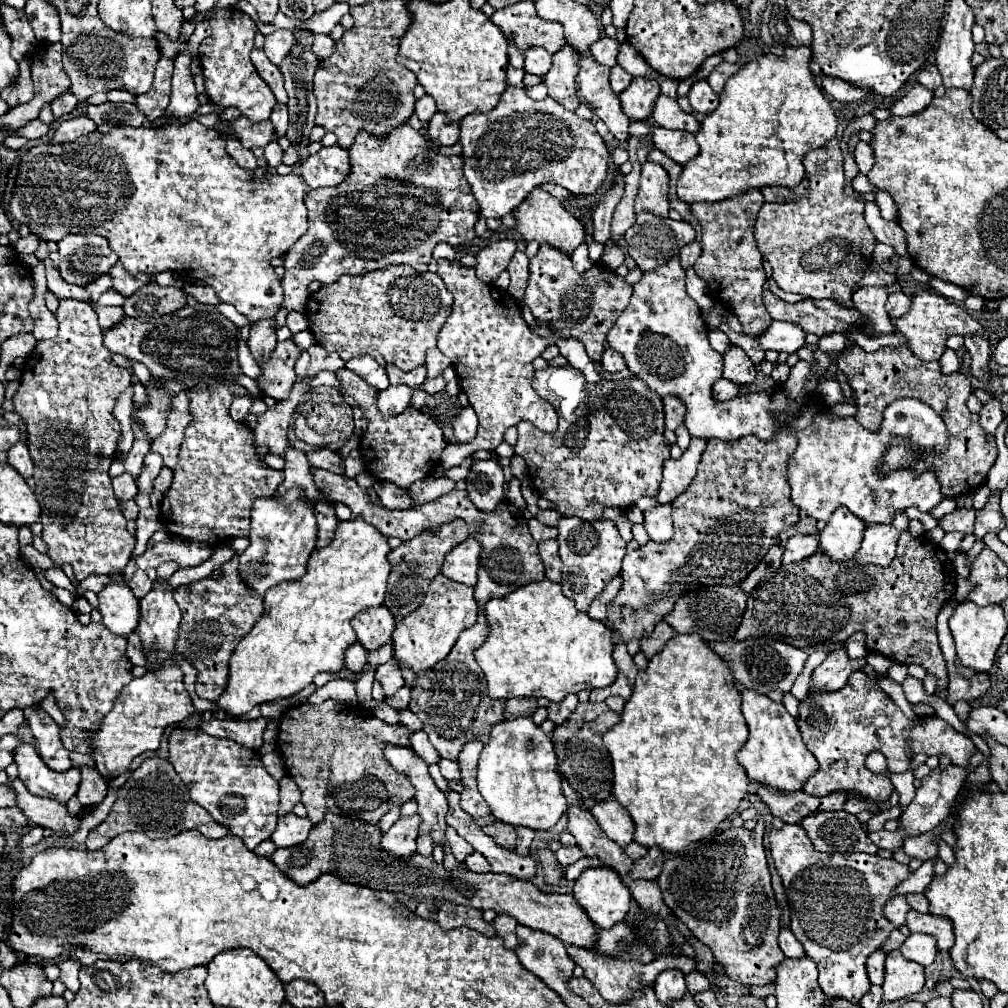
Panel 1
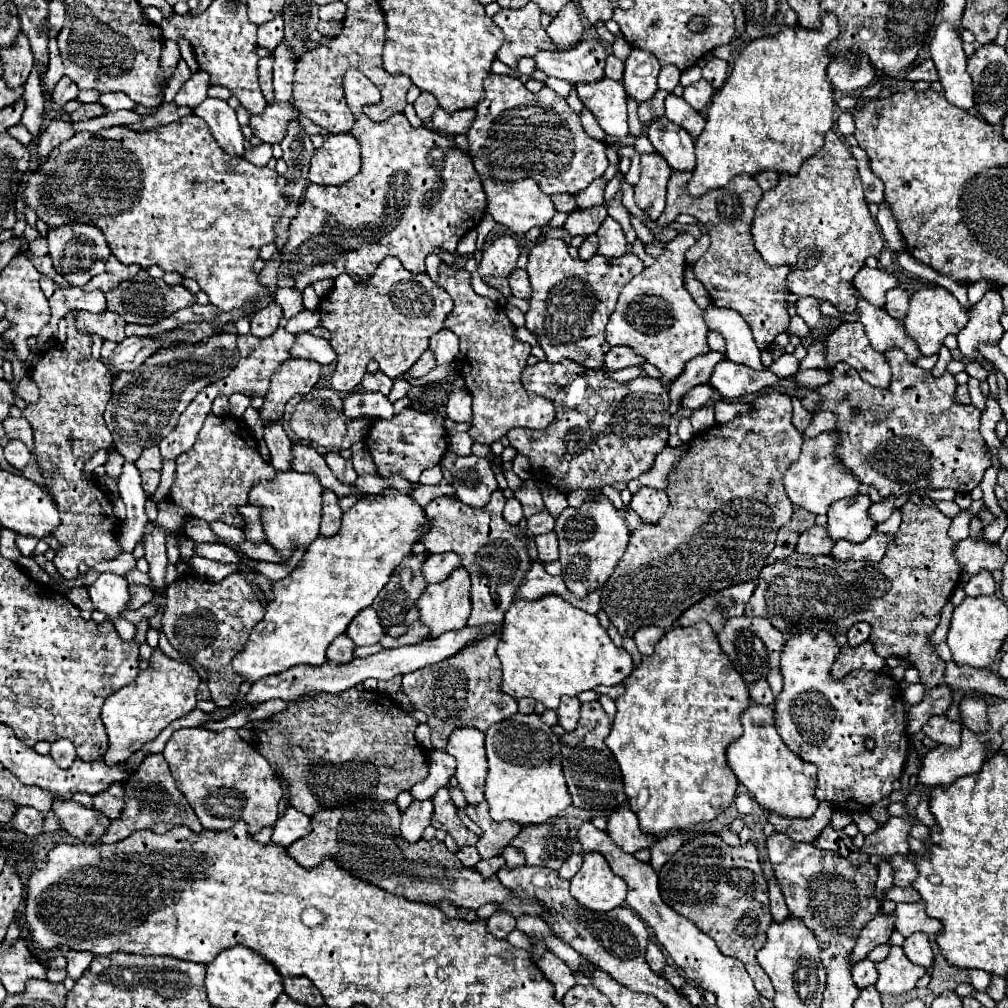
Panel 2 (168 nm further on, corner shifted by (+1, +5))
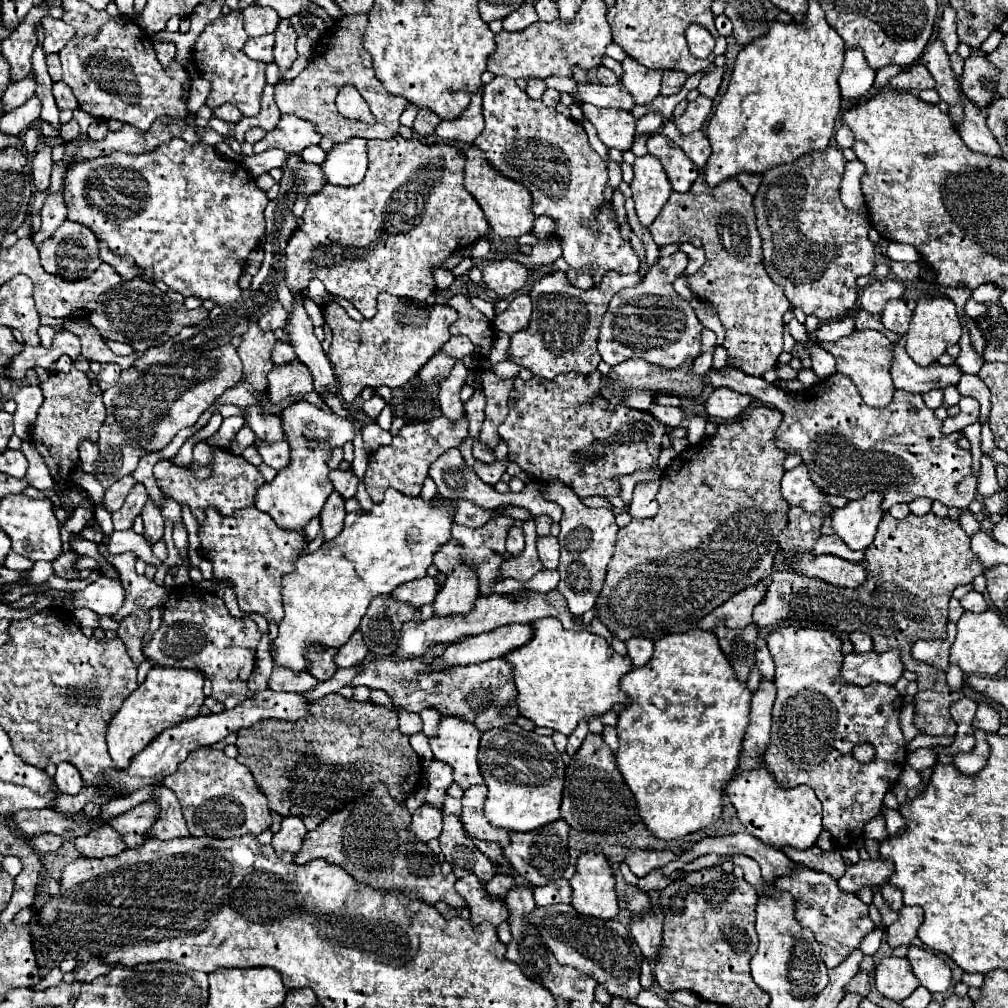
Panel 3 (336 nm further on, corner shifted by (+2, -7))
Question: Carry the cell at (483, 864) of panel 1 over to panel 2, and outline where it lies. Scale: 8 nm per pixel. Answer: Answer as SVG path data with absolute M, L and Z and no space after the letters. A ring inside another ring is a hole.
M495 855L495 857L491 857L491 859L481 859L481 861L475 865L475 869L481 871L481 875L485 875L485 877L493 877L503 865L505 865L505 859L503 859L501 855Z

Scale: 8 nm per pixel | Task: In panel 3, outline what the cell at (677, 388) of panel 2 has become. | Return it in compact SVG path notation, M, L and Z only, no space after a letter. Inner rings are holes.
M732 367L720 373L710 371L708 381L716 389L728 387L754 397L762 405L776 407L784 415L782 429L776 431L776 447L800 455L810 479L824 493L860 499L868 491L882 493L884 487L884 511L894 503L912 503L918 497L966 509L976 497L978 479L970 469L970 451L956 445L960 435L942 435L942 421L924 405L922 395L896 391L890 405L868 407L854 383L842 373L822 379L802 393L782 391L766 379L744 375Z

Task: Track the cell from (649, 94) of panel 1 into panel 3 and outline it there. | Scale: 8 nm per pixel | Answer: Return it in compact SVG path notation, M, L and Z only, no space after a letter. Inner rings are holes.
M630 57L622 61L622 67L624 67L622 83L632 93L638 105L646 105L660 95L660 79L662 79L660 71L648 69Z

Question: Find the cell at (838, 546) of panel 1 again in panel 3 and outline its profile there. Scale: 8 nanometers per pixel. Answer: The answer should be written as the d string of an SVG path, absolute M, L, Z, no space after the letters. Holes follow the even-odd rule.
M868 493L858 501L848 501L846 507L836 509L832 515L832 527L836 535L844 539L850 549L866 549L872 545L884 511L880 507L884 495Z

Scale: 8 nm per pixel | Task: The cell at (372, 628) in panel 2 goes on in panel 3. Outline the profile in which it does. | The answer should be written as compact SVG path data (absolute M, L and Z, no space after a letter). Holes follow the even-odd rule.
M356 631L356 633L352 635L352 639L348 639L348 643L338 649L336 667L354 667L354 665L358 665L366 655L368 655L368 649L364 647L364 637L362 637L360 631Z

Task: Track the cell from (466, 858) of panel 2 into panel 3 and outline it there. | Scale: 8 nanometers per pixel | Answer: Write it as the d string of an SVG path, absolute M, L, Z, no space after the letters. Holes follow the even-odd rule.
M466 875L466 877L458 879L456 891L464 897L464 901L470 909L470 921L474 925L478 925L482 921L488 921L492 925L500 925L510 915L504 901L488 897L484 891L484 885L474 875Z

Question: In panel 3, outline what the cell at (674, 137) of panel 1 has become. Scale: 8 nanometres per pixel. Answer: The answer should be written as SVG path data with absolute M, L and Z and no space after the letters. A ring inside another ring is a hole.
M654 133L648 139L646 147L648 147L648 153L662 163L664 171L668 173L672 189L678 193L686 193L696 181L698 171L696 171L696 165L684 155L684 151L680 151L680 147L676 147L662 133Z

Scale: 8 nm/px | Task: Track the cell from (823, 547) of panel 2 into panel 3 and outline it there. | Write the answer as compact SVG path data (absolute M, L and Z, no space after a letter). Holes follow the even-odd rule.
M822 535L814 547L814 555L836 555L846 561L862 561L864 551L850 551L848 545L840 537Z

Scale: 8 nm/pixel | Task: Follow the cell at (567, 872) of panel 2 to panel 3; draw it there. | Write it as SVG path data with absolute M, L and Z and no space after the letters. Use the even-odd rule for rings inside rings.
M566 879L552 881L544 887L534 887L536 905L554 905L554 903L570 903L572 889Z

